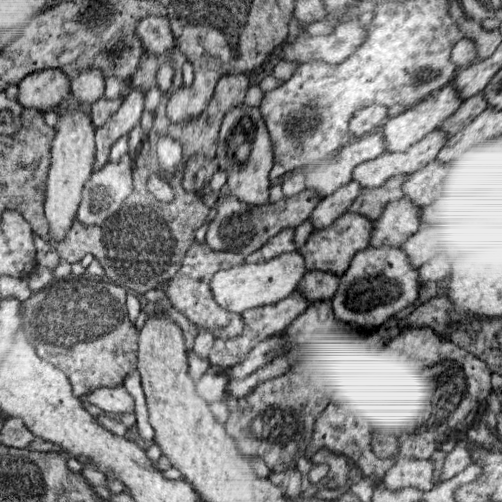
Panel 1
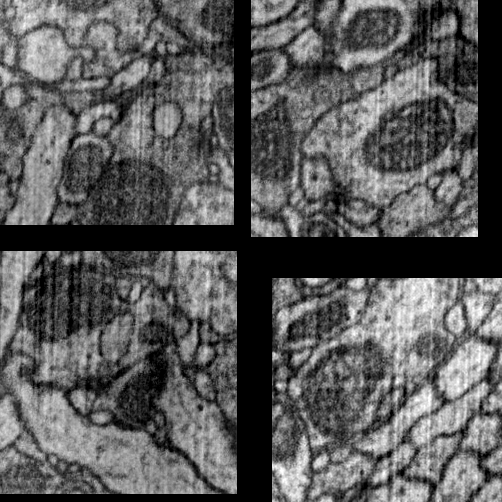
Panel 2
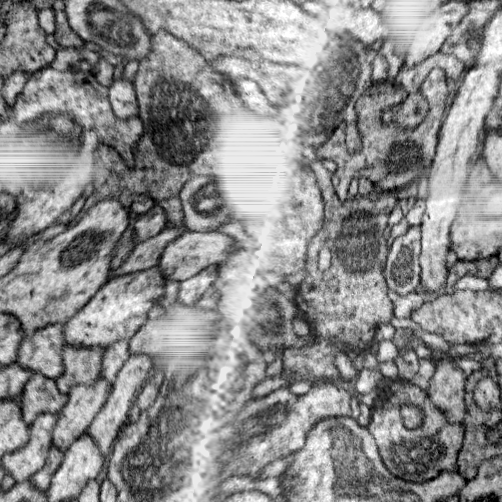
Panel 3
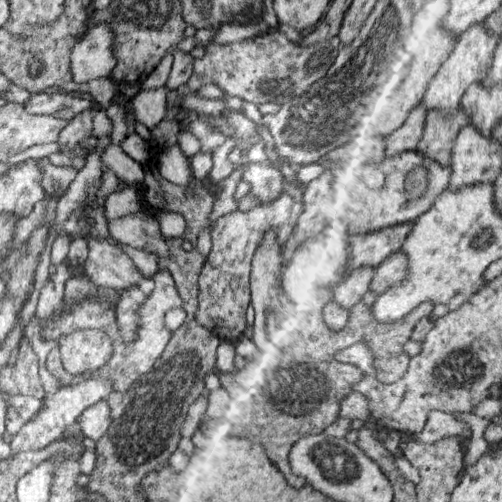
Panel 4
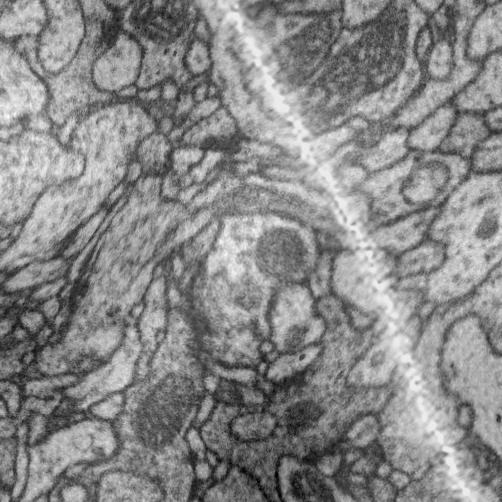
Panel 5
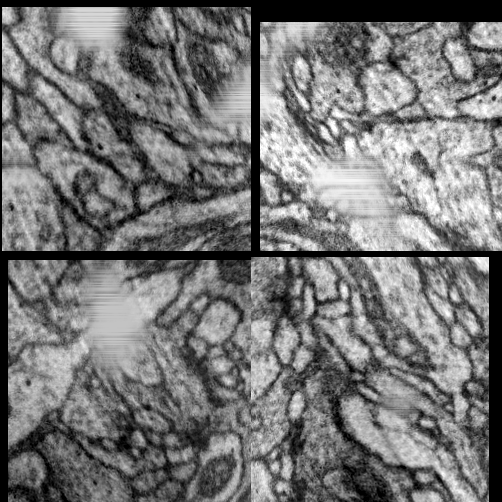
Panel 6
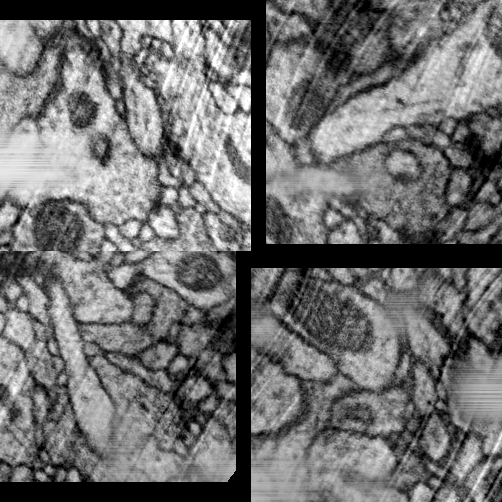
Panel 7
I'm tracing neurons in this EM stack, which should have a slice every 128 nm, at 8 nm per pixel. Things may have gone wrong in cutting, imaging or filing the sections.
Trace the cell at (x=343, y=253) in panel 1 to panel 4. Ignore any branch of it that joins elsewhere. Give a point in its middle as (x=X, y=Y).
(x=364, y=208)

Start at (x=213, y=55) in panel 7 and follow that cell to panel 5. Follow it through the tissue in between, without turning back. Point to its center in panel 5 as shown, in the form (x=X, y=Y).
(x=154, y=320)

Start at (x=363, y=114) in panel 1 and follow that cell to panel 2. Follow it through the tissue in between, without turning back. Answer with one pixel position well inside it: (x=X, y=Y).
(x=392, y=400)

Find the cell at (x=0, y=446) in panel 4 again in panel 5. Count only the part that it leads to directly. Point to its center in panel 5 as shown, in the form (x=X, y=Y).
(x=92, y=440)

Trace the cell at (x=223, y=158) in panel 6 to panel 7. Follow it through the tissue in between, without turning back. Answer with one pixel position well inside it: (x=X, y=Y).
(x=424, y=394)

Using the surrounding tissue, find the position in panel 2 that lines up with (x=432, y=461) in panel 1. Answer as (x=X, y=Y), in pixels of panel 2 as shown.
(x=409, y=201)

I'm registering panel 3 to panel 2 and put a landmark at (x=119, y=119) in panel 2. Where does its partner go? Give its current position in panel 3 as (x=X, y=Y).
(x=381, y=320)

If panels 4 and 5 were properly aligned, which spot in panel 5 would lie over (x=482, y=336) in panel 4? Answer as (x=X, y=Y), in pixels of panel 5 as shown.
(x=474, y=334)

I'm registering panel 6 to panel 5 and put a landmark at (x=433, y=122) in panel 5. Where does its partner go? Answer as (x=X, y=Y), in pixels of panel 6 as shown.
(x=85, y=123)

